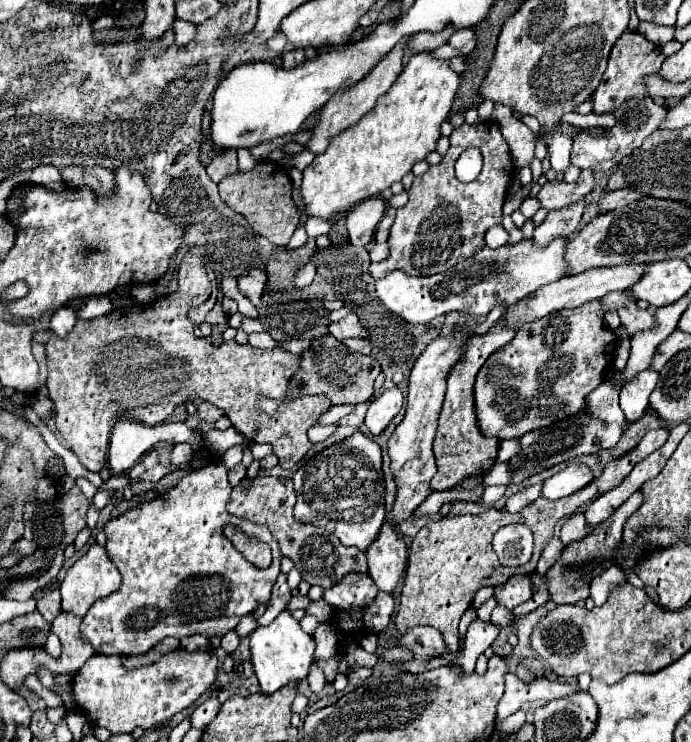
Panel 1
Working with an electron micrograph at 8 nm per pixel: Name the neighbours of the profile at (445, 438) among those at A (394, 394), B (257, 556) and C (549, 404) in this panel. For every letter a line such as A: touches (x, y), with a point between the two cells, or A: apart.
A: apart
B: apart
C: touches (473, 392)

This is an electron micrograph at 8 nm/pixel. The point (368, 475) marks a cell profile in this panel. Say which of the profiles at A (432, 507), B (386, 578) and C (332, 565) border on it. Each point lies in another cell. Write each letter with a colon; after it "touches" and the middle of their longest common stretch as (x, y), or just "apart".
A: apart
B: touches (375, 536)
C: touches (318, 525)

